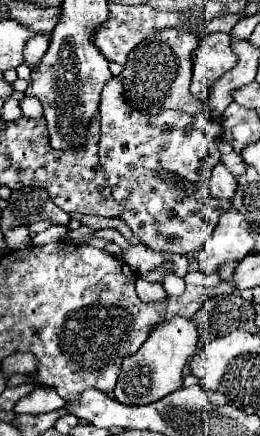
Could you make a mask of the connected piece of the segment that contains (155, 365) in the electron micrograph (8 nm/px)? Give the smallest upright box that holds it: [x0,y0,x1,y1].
[113,318,197,406]

